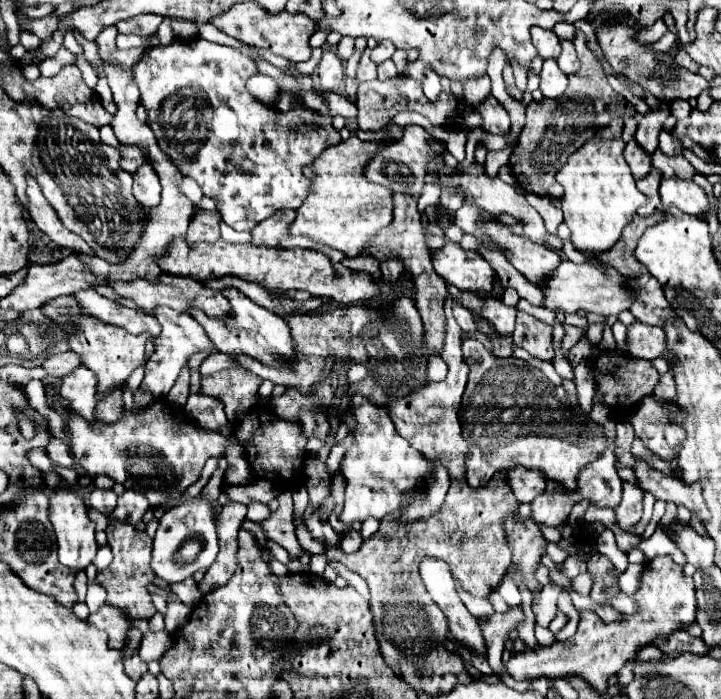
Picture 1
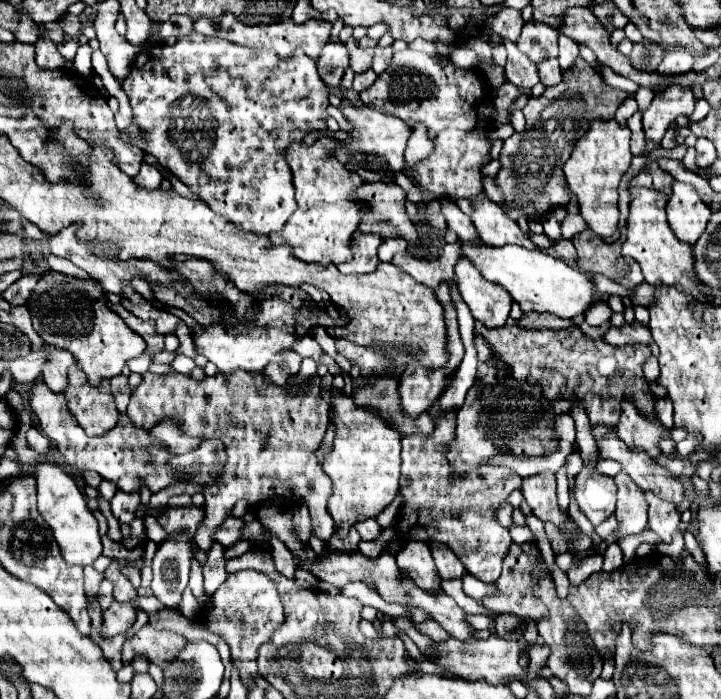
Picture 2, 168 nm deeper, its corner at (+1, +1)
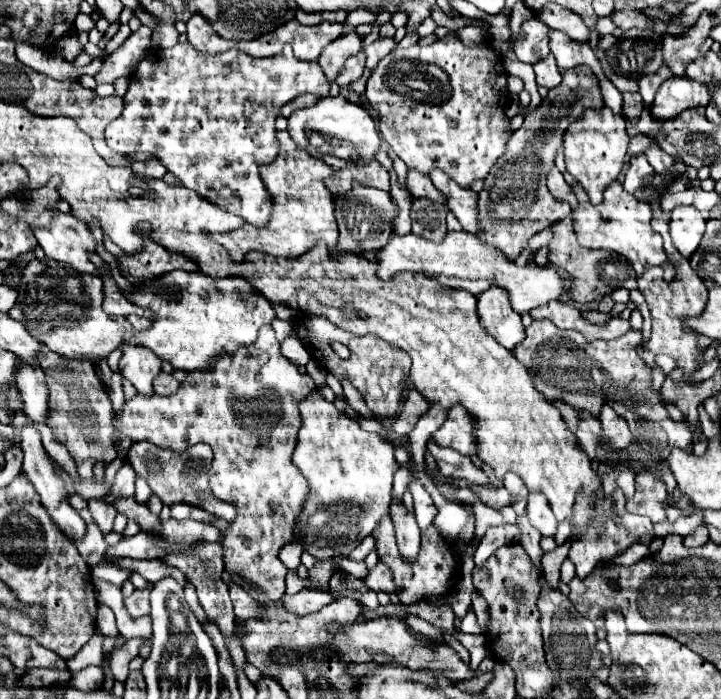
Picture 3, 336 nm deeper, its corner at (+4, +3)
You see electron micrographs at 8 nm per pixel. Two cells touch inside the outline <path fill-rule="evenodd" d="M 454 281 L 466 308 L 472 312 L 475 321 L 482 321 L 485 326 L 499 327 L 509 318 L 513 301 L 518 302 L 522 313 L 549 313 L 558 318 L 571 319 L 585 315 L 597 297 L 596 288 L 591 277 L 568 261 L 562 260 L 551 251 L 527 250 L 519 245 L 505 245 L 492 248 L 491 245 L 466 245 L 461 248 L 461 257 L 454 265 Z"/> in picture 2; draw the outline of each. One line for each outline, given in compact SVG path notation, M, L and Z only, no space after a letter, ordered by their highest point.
M466 245L461 248L461 257L471 261L485 280L499 284L518 302L522 313L549 313L558 318L571 319L585 315L597 297L591 277L551 251L527 250L519 245L492 248L491 245Z
M460 257L454 265L454 275L456 289L475 321L482 321L488 327L506 323L513 299L505 288L485 280L477 267L465 257Z

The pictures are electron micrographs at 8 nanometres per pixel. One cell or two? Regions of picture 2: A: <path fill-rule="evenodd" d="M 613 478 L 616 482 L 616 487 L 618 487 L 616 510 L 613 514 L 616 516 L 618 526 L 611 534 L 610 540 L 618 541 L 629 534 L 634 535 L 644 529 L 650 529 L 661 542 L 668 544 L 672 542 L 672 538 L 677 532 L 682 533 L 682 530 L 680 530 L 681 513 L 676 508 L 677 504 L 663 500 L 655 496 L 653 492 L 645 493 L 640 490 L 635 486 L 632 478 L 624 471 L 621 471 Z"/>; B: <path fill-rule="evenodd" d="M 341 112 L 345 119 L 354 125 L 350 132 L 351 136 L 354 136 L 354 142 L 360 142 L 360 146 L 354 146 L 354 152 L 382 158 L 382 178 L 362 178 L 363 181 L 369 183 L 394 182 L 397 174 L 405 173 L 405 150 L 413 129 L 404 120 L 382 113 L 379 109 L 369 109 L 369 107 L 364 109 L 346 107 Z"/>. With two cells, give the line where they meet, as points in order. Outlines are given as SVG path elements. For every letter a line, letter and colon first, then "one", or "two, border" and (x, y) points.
A: two, border (645, 493), (644, 497), (648, 507), (647, 528)
B: one

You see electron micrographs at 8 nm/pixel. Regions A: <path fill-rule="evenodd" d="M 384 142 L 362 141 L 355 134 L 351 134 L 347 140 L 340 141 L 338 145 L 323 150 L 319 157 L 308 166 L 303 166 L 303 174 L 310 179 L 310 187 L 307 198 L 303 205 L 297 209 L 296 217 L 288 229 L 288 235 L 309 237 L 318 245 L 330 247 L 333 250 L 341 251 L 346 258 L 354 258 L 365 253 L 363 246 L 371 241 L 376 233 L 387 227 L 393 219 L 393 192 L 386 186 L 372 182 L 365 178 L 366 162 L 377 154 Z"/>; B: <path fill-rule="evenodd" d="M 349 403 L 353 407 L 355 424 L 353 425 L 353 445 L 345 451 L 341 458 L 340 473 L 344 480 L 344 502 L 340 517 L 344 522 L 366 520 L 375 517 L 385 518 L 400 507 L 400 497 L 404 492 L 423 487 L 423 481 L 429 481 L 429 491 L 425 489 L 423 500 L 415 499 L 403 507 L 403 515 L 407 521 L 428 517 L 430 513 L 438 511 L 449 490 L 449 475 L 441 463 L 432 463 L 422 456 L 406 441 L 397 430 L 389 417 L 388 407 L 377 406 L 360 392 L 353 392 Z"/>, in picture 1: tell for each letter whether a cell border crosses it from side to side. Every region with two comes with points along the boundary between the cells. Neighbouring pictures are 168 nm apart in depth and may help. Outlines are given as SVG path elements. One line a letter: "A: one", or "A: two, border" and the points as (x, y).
A: one
B: one

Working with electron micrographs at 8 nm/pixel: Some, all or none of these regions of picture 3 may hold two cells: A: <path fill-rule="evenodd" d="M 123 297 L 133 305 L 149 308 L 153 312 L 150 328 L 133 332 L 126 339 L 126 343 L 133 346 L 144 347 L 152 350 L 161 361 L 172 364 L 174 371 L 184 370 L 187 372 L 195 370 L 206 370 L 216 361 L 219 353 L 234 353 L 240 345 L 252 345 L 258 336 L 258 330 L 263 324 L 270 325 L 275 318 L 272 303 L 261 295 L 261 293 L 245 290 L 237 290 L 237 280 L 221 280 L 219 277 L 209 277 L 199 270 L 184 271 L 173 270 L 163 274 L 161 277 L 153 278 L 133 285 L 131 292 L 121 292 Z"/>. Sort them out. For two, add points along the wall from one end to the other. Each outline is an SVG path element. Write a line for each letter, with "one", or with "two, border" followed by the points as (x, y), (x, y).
A: one

